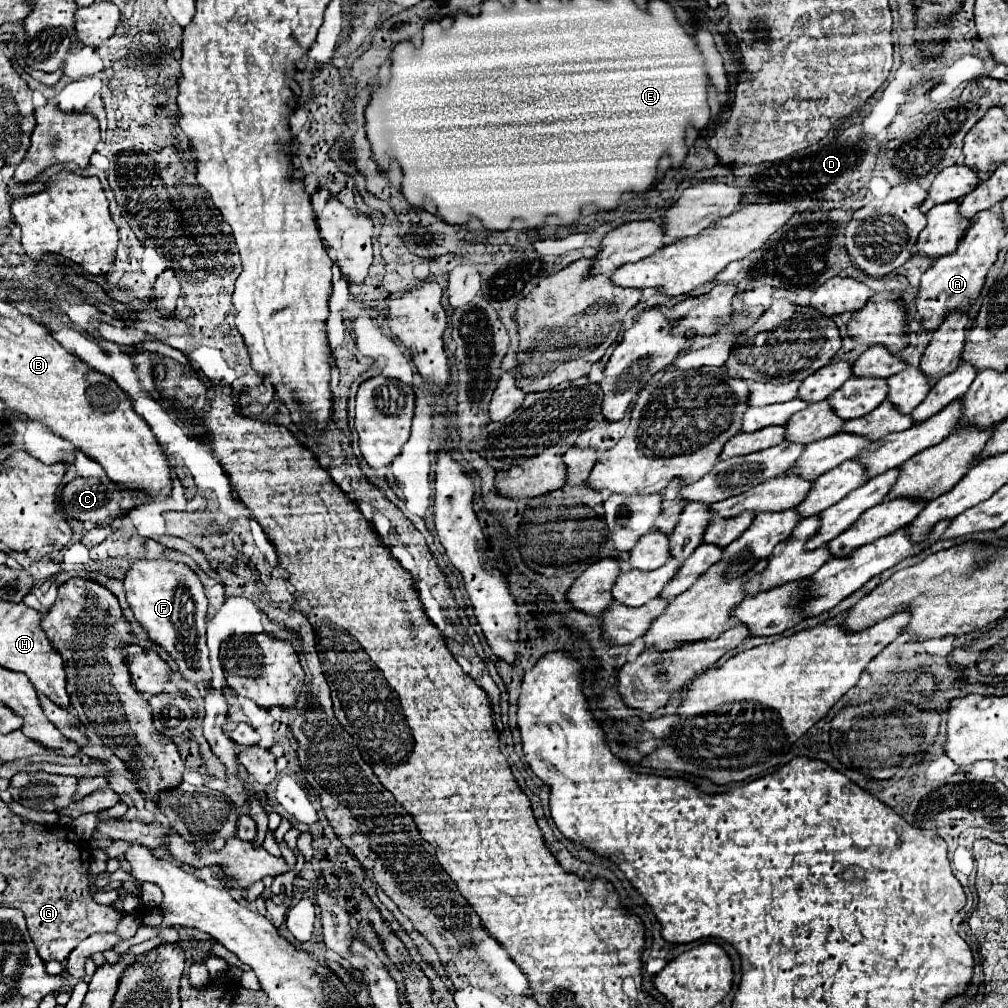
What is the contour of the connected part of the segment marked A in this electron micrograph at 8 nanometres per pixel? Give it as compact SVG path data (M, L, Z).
M997 203L991 209L985 209L971 219L971 225L955 253L937 257L933 265L923 273L921 289L917 291L917 311L919 311L921 325L927 331L937 329L941 319L949 311L963 311L969 303L977 299L977 295L983 289L985 275L997 259L999 243L1005 237L1005 233L1007 233L1007 227L1003 223L1003 209L1001 209L1001 203Z

